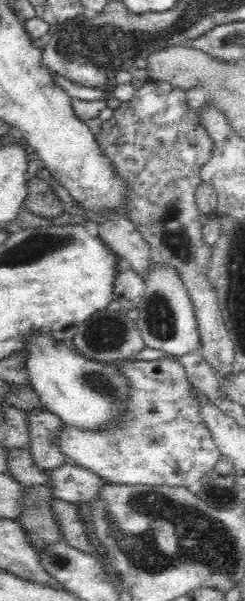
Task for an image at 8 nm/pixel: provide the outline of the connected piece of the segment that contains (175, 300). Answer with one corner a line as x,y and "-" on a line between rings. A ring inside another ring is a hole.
156,260
148,276
144,278
144,284
144,296
138,305
139,317
135,320
144,345
147,348
163,350
174,357
202,348
193,306
176,270

